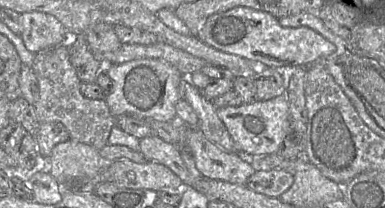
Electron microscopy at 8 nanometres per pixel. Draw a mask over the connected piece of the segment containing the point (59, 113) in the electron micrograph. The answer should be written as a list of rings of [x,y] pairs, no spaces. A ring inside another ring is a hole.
[[[63,43],[37,52],[30,67],[38,84],[38,98],[33,106],[39,123],[61,123],[70,139],[97,150],[106,146],[116,118],[104,99],[90,99],[81,94],[81,81],[70,61],[69,47]]]

